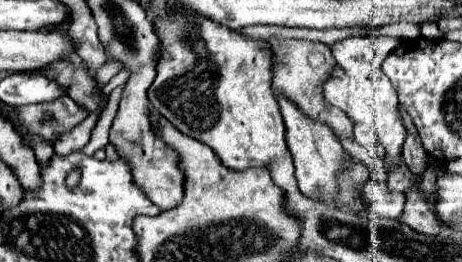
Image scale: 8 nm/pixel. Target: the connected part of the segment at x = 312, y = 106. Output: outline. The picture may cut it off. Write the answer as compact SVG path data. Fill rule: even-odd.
M267 40L267 42L271 44L273 56L275 56L275 64L273 64L275 94L291 100L295 106L299 106L303 114L311 116L313 120L327 124L335 132L335 136L339 136L339 140L353 138L353 120L339 108L329 106L329 102L325 102L321 94L321 84L327 80L335 64L329 46L319 42L309 42L309 40Z

